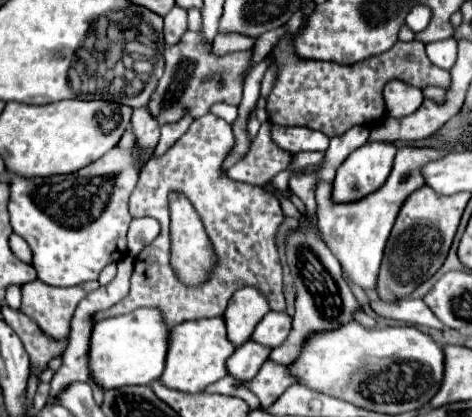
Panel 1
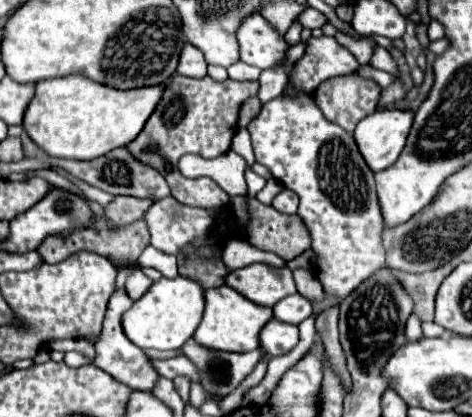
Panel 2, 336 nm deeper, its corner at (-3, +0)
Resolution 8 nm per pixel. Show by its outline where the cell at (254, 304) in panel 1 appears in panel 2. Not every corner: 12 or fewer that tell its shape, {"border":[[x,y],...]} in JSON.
{"border":[[232,270],[226,284],[260,306],[296,294],[292,270]]}

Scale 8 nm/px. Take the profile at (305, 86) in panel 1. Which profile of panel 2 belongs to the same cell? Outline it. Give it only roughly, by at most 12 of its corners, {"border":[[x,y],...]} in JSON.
{"border":[[348,74],[314,94],[330,122],[354,132],[376,110],[376,82]]}

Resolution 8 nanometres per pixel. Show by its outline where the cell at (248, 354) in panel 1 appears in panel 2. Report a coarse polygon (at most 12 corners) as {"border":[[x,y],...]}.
{"border":[[272,318],[262,328],[260,348],[270,356],[298,344],[298,326]]}

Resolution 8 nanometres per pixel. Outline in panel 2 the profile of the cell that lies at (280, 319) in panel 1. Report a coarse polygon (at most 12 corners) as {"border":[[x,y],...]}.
{"border":[[300,294],[282,298],[274,318],[300,324],[312,314],[312,304]]}

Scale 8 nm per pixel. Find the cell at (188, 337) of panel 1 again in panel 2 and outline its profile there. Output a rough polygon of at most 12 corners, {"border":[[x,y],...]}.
{"border":[[230,286],[204,290],[198,344],[226,352],[260,348],[274,312]]}

